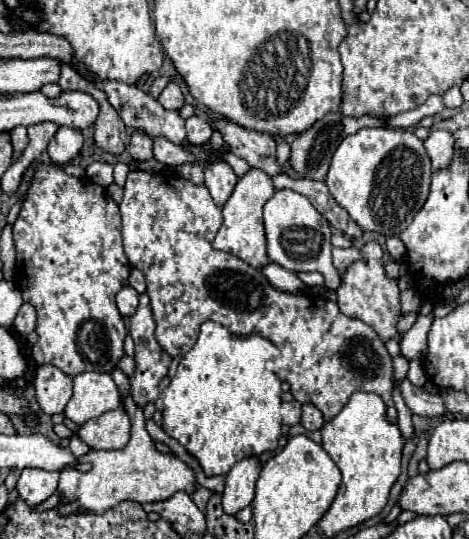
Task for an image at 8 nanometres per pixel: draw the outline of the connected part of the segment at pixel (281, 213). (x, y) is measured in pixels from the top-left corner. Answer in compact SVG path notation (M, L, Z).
M276 190L274 196L264 204L264 232L268 258L292 272L320 272L324 286L336 290L340 286L340 272L332 266L332 244L330 224L318 214L310 200L294 190Z

